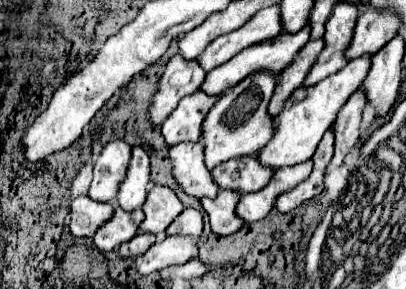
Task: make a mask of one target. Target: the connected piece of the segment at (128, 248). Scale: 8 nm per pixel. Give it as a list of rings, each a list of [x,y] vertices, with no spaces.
[[[136,233],[130,241],[126,241],[126,243],[122,243],[118,247],[118,253],[120,253],[120,257],[138,257],[138,255],[144,255],[154,241],[156,241],[156,237],[150,235],[150,233]]]

